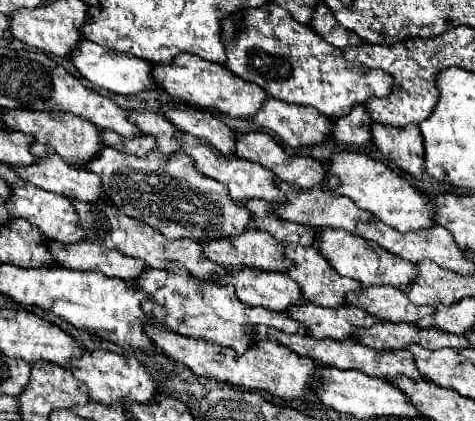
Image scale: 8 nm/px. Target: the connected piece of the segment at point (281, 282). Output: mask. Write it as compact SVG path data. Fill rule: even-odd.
M232 270L228 282L234 284L240 302L246 306L264 306L276 312L286 312L292 306L304 304L302 288L288 274Z

